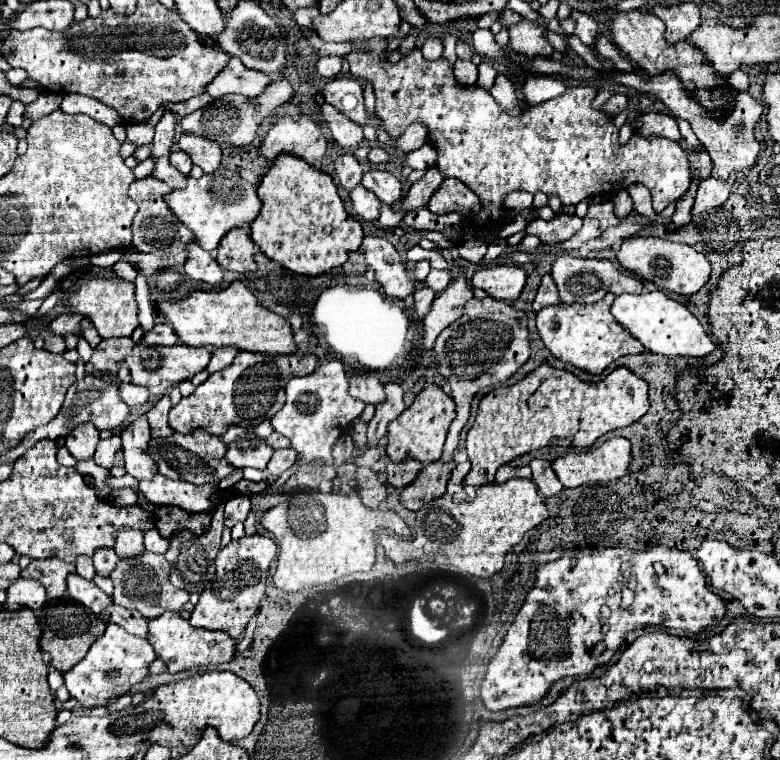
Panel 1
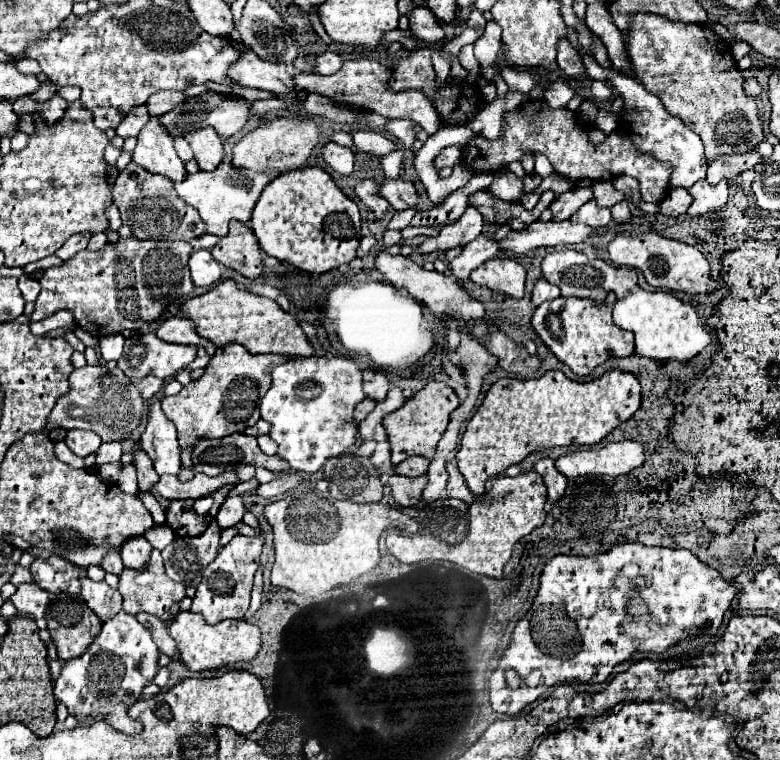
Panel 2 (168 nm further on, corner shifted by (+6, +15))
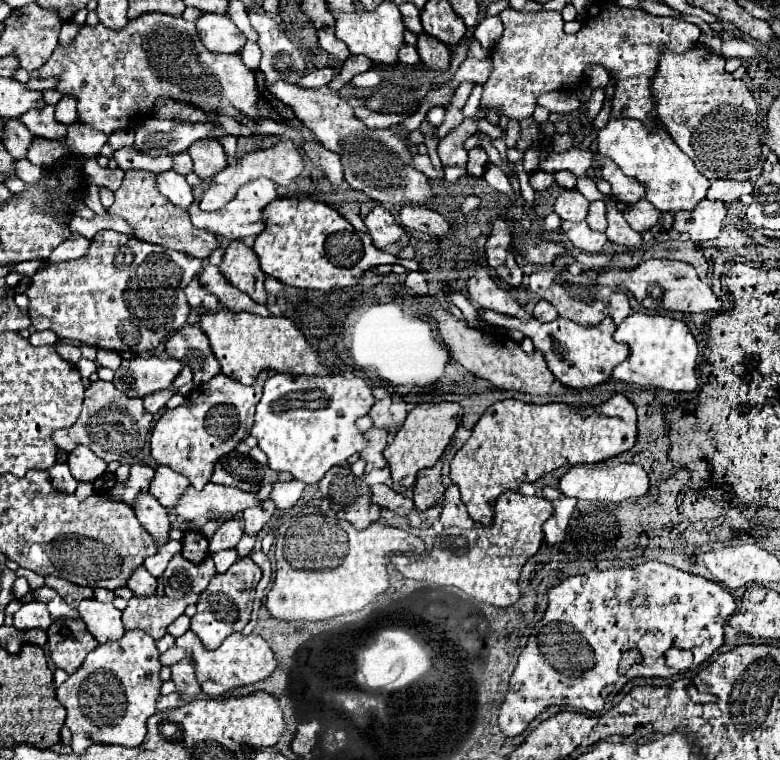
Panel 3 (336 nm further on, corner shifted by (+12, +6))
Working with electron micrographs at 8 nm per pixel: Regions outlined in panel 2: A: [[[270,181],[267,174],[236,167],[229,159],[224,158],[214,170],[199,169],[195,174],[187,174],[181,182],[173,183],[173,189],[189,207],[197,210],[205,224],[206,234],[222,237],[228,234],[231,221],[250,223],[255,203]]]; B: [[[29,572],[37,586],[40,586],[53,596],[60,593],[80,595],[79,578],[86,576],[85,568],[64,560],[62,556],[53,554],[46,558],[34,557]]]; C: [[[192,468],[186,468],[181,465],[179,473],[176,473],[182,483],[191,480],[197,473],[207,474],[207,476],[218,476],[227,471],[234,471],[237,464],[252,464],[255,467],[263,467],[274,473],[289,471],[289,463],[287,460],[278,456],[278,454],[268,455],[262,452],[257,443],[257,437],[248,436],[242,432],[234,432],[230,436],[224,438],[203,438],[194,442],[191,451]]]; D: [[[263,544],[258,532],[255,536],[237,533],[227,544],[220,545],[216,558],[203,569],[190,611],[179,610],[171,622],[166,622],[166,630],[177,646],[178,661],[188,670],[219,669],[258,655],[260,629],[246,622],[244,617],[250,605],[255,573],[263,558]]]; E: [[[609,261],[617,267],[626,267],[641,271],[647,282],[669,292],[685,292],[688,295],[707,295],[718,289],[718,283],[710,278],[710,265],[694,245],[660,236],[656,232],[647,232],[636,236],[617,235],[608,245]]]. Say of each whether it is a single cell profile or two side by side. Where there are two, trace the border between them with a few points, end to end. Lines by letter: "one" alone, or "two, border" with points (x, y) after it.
A: one
B: one
C: one
D: two, border (190, 611), (197, 612), (207, 622), (214, 624), (226, 618), (243, 619)
E: one

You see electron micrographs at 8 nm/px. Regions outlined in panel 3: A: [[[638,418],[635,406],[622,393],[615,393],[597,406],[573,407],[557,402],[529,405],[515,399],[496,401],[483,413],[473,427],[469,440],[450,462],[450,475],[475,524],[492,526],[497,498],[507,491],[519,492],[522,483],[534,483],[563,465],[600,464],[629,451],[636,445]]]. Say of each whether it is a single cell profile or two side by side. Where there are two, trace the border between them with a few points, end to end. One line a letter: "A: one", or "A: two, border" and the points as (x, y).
A: one

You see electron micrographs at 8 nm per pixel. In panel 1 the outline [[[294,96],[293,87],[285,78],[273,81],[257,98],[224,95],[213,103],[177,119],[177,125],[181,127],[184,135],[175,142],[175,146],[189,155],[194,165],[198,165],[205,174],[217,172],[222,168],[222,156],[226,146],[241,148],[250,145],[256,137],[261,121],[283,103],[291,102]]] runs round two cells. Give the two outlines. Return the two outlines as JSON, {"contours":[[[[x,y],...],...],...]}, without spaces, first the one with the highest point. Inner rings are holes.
{"contours":[[[[282,78],[280,81],[273,81],[265,91],[258,95],[257,98],[245,98],[241,95],[224,95],[215,99],[213,103],[201,107],[193,113],[185,115],[177,119],[177,125],[181,127],[184,134],[197,135],[198,138],[209,139],[222,147],[233,146],[235,148],[250,145],[256,137],[257,129],[261,125],[261,121],[277,109],[283,103],[291,102],[295,96],[295,91],[287,79]]],[[[184,134],[175,142],[175,146],[189,155],[194,165],[198,165],[205,174],[212,174],[222,168],[225,147],[209,139]]]]}

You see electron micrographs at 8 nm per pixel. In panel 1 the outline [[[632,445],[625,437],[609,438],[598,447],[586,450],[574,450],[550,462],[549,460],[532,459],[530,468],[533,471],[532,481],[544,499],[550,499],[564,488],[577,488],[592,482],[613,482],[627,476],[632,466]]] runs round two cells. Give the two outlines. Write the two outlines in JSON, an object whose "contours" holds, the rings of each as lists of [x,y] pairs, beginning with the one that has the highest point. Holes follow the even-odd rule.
{"contours":[[[[625,437],[609,438],[598,447],[574,450],[552,461],[553,471],[557,474],[563,488],[577,488],[592,482],[613,482],[627,476],[632,466],[632,445]]],[[[535,458],[531,460],[530,468],[533,471],[532,481],[537,485],[538,492],[545,500],[563,491],[563,485],[559,482],[555,471],[553,471],[552,462]]]]}

